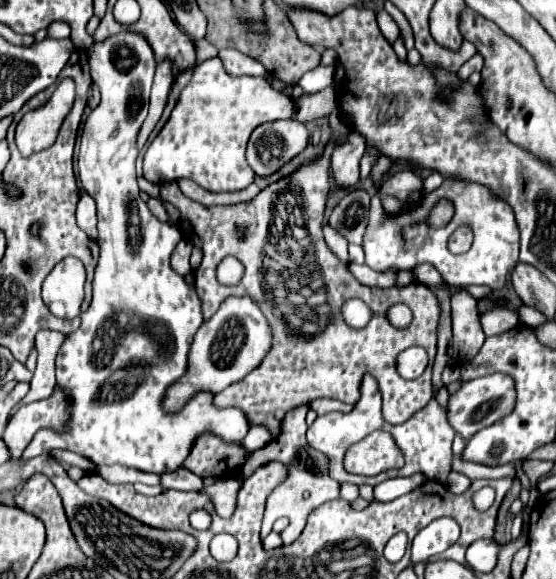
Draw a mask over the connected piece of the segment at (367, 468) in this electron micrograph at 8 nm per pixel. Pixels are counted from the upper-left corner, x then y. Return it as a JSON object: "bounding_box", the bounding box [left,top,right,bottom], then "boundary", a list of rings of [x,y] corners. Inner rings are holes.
{"bounding_box":[345,431,404,475],"boundary":[[[375,431],[357,445],[353,445],[345,455],[345,469],[349,473],[377,475],[381,471],[404,466],[404,457],[397,449],[393,437],[385,431]]]}

